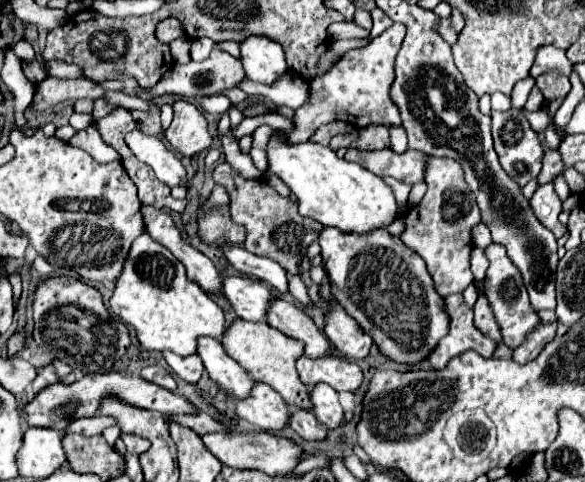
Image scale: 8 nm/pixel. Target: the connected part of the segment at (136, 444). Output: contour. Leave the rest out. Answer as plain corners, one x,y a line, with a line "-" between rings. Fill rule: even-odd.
122,434
121,438
128,448
128,452
134,452
134,454
142,454
144,450
150,448
150,442
143,440
141,437
133,434

